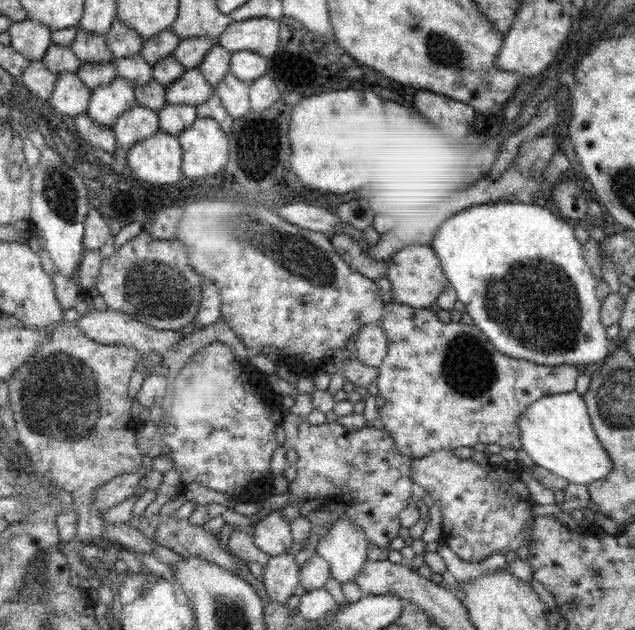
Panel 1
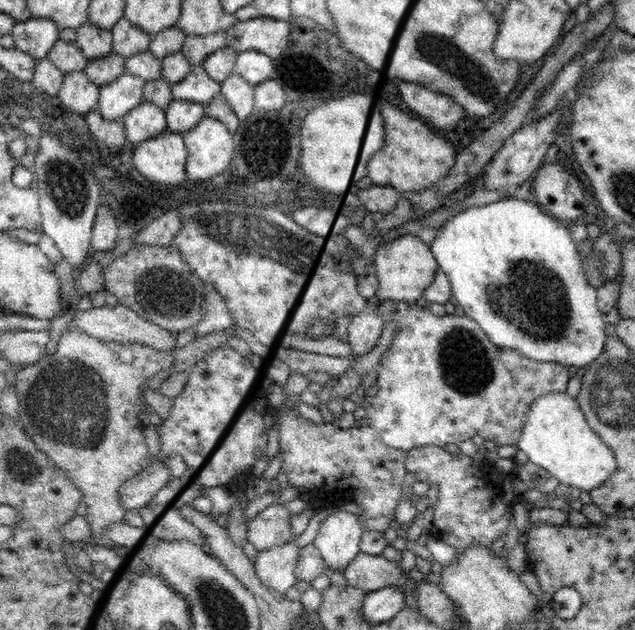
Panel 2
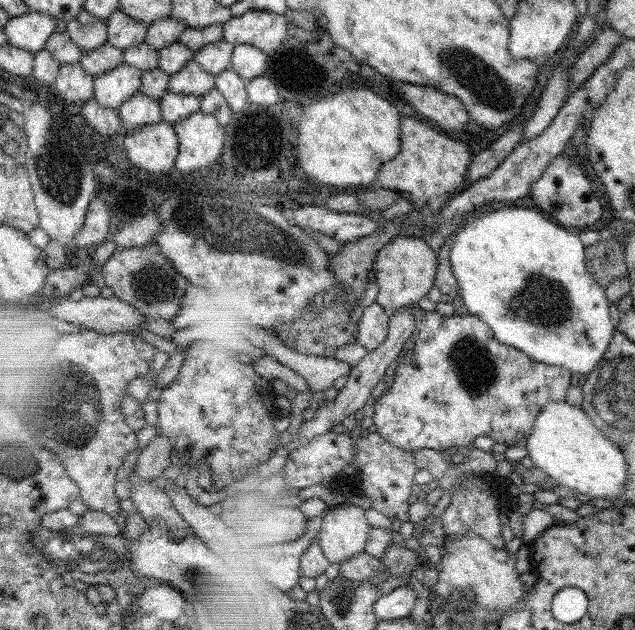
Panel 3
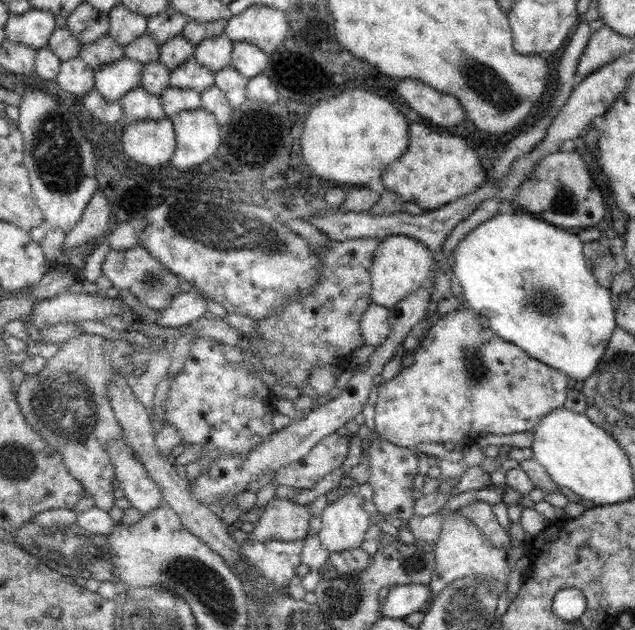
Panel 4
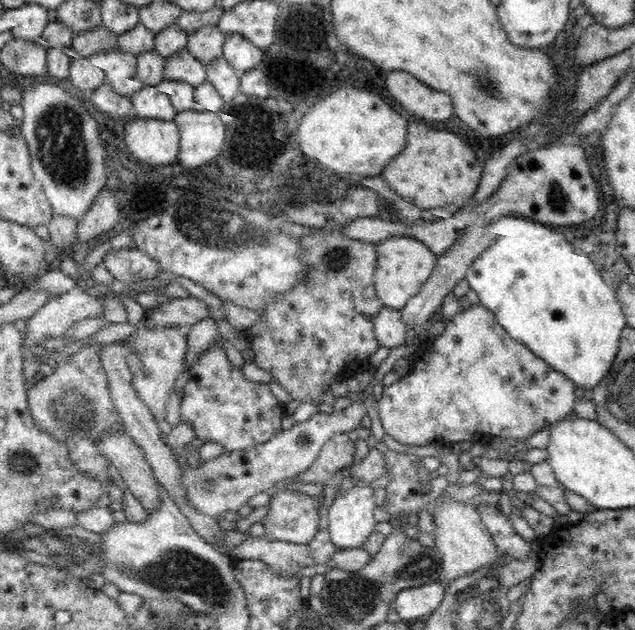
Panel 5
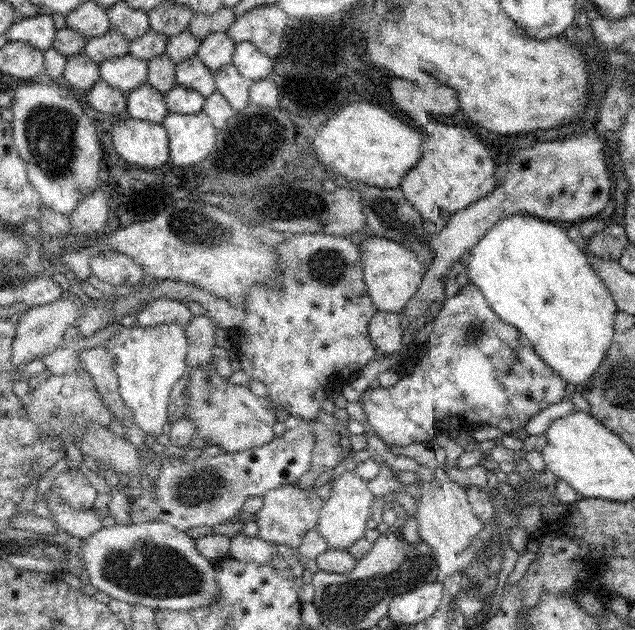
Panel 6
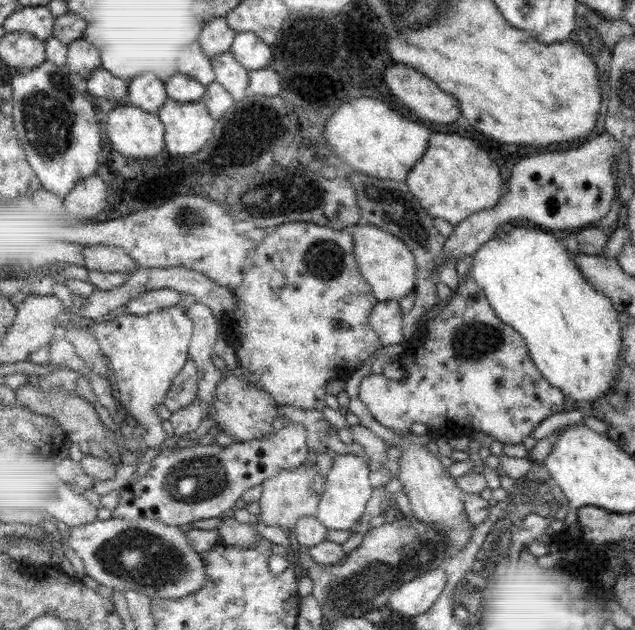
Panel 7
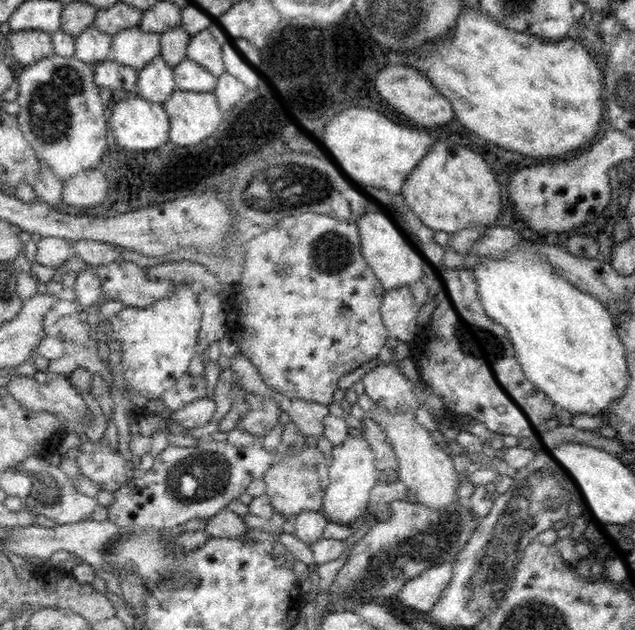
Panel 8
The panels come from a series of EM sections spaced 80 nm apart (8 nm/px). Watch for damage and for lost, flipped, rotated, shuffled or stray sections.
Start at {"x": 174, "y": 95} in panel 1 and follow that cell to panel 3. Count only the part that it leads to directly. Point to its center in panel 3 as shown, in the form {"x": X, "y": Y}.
{"x": 193, "y": 80}

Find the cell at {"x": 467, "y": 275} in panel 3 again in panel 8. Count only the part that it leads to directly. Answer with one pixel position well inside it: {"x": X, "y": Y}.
{"x": 567, "y": 344}

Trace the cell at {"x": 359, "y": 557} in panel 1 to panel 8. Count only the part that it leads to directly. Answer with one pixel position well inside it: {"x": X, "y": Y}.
{"x": 351, "y": 472}

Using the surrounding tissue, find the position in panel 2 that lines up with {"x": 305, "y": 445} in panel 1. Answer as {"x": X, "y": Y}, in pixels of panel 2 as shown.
{"x": 294, "y": 439}

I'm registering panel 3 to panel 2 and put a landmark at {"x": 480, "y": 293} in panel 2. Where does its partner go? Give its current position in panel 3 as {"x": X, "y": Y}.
{"x": 487, "y": 297}

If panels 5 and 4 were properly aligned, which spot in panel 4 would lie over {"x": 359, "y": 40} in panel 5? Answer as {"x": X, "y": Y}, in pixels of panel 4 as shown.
{"x": 367, "y": 43}

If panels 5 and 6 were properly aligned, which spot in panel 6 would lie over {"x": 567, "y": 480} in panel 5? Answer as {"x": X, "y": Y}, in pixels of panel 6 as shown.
{"x": 558, "y": 469}

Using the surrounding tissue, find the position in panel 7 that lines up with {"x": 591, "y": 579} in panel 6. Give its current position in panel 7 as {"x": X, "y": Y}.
{"x": 592, "y": 587}

